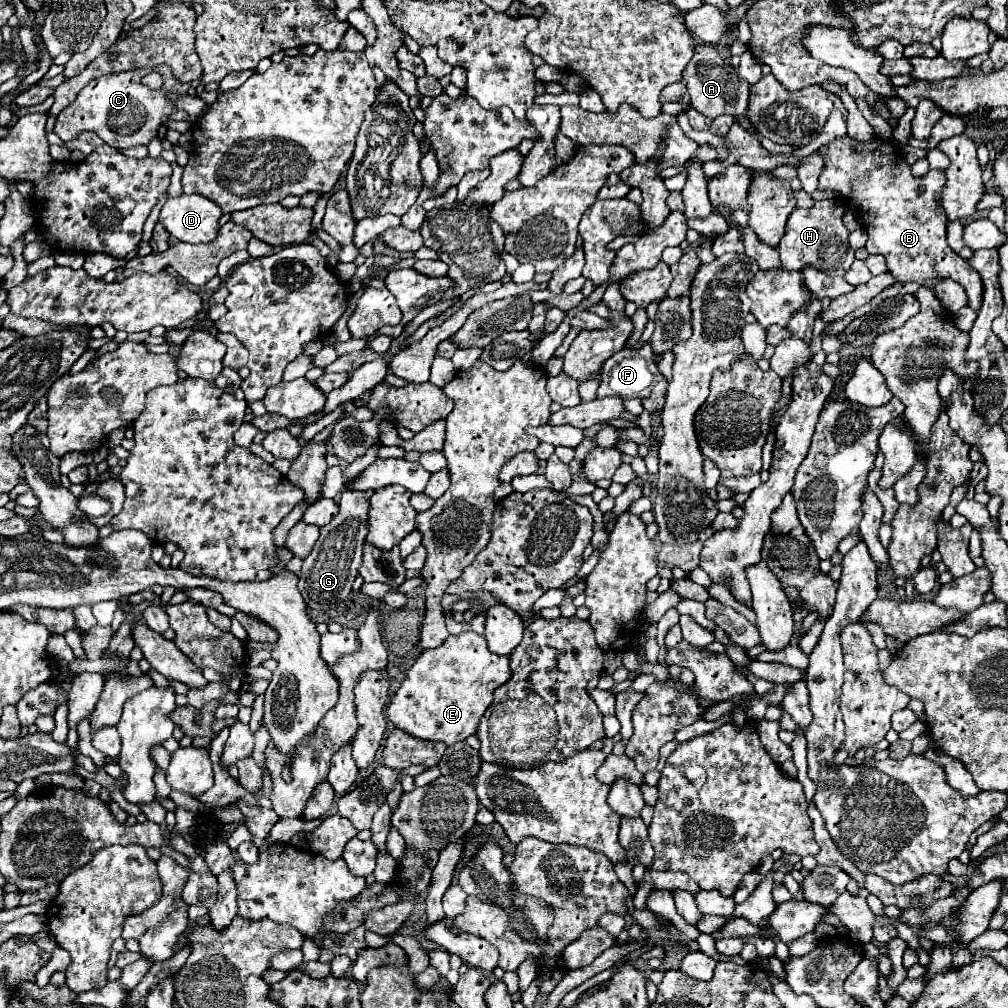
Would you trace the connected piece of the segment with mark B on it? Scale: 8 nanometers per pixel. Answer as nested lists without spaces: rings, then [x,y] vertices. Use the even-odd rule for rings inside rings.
[[[848,135],[834,139],[820,153],[826,159],[826,167],[820,175],[820,189],[832,189],[842,199],[852,201],[866,233],[866,249],[870,255],[884,255],[888,273],[898,283],[922,281],[922,279],[954,279],[968,293],[968,307],[978,311],[982,305],[982,279],[968,265],[966,259],[958,257],[946,243],[946,213],[940,207],[940,191],[944,187],[944,171],[928,171],[916,179],[910,175],[900,149],[888,141],[872,139],[860,143]]]

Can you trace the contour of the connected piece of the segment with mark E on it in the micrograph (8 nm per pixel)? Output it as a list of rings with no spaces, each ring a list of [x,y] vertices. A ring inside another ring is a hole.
[[[464,631],[450,635],[440,647],[424,651],[410,667],[402,687],[386,709],[388,719],[418,739],[454,745],[478,731],[478,723],[492,705],[494,689],[510,679],[510,657],[490,653],[486,639]]]

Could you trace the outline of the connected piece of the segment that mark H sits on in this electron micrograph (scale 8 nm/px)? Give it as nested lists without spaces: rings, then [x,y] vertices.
[[[826,199],[816,201],[812,209],[794,209],[786,233],[778,245],[780,261],[788,271],[802,271],[804,267],[814,267],[824,273],[846,275],[850,265],[854,263],[854,249],[848,245],[850,231],[842,223],[844,217],[844,201],[842,199]]]

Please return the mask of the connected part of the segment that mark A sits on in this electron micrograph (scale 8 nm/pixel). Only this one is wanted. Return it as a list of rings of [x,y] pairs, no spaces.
[[[698,43],[694,47],[694,57],[684,71],[682,81],[686,83],[686,89],[690,93],[690,105],[694,109],[698,109],[702,115],[706,115],[710,119],[716,119],[718,115],[732,115],[734,119],[746,117],[750,85],[746,79],[738,77],[736,69],[732,65],[728,65],[714,47],[706,45],[706,43]]]

